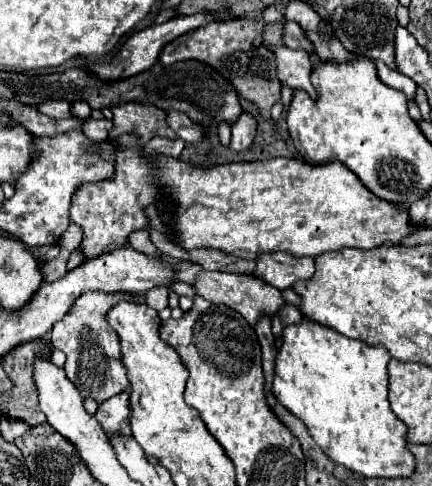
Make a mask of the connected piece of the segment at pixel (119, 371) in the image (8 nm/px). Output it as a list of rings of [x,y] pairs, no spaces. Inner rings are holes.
[[[86,292],[74,302],[74,306],[68,310],[68,314],[60,322],[56,322],[50,330],[50,340],[52,340],[54,348],[64,350],[64,354],[66,354],[64,370],[66,370],[68,380],[74,382],[74,386],[78,388],[82,398],[92,398],[98,404],[102,404],[110,396],[114,396],[130,386],[128,378],[126,378],[126,368],[120,360],[118,336],[104,320],[104,316],[112,308],[112,304],[116,304],[120,300],[144,302],[142,296],[134,296],[134,294],[126,294],[126,292],[124,294]]]

